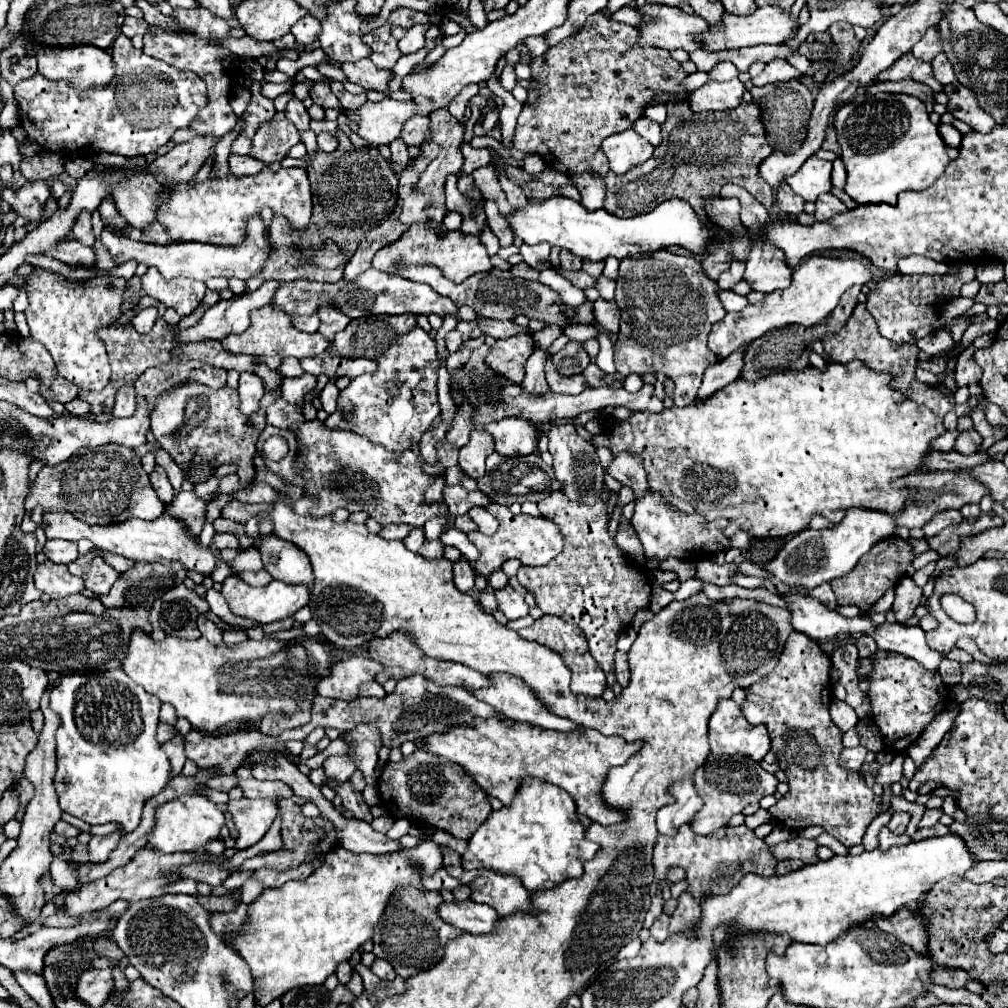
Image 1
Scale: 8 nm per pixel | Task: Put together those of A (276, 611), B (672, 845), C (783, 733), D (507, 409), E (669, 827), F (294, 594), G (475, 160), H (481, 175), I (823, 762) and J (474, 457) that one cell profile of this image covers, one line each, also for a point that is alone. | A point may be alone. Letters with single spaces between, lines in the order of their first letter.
A F
B
C I
D
E
G
H
J

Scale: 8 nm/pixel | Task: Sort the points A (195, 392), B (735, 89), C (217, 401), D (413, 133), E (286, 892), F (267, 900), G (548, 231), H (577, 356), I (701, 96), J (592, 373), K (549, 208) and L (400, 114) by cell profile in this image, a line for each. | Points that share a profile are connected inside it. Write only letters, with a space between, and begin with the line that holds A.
A C
B I
D
E F
G K
H
J
L

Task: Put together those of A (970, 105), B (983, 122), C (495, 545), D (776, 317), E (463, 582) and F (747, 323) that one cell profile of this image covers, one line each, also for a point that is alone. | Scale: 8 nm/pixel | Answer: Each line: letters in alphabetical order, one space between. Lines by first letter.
A B
C
D F
E

